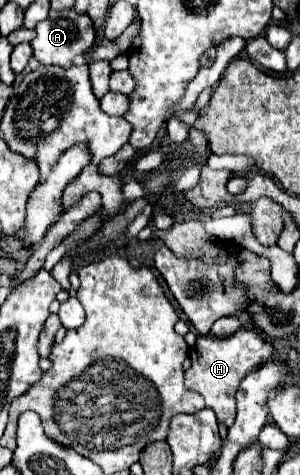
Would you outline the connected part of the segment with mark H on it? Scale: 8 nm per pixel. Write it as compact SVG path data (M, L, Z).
M241 328L233 336L221 340L213 334L197 336L197 342L189 352L193 364L189 370L185 370L185 386L199 392L205 398L205 406L215 412L219 424L225 424L229 428L235 420L235 392L241 380L247 376L247 372L259 368L259 364L263 364L271 356L273 348L261 338L259 330Z

